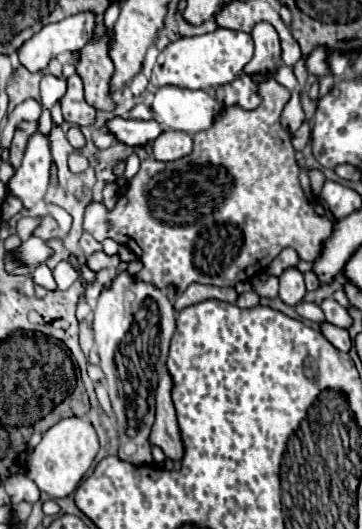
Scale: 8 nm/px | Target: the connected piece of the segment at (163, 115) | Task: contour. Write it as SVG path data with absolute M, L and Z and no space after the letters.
M160 87L152 101L154 119L164 131L198 133L212 127L220 113L218 101L206 91Z

